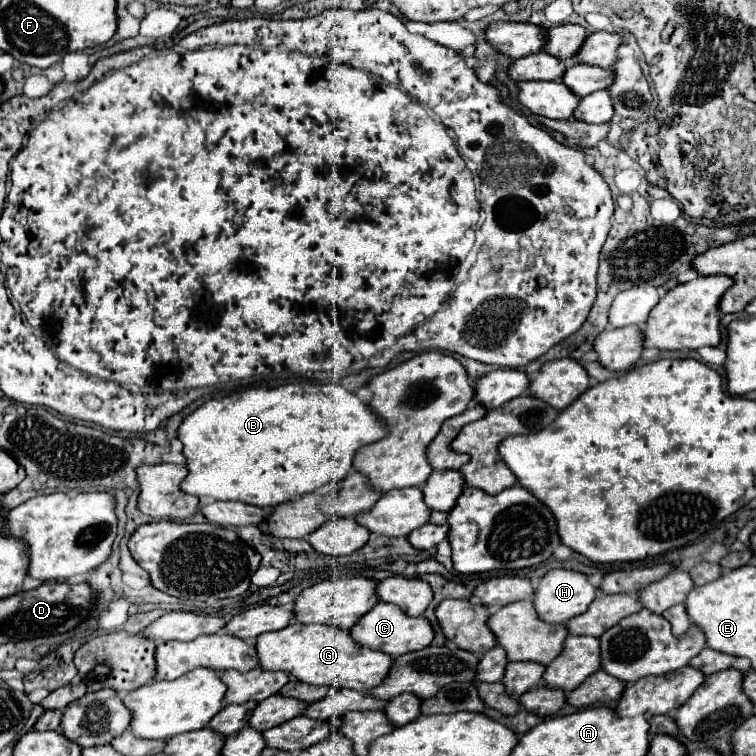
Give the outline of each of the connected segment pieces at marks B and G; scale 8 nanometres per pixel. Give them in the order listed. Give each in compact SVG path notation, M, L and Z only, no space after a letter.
M292 381L273 388L248 388L203 403L181 423L179 439L189 467L189 475L185 477L185 483L181 483L181 489L189 489L185 493L199 499L213 497L243 501L257 507L275 507L305 493L313 493L327 483L341 483L351 471L357 449L375 443L385 435L385 421L365 401L343 389L339 383L313 385L311 382Z
M291 623L285 629L259 635L255 641L255 649L259 669L263 671L285 671L301 683L327 685L333 689L347 687L355 691L369 691L377 687L385 679L393 661L389 655L381 655L381 651L357 647L347 631L301 623Z

